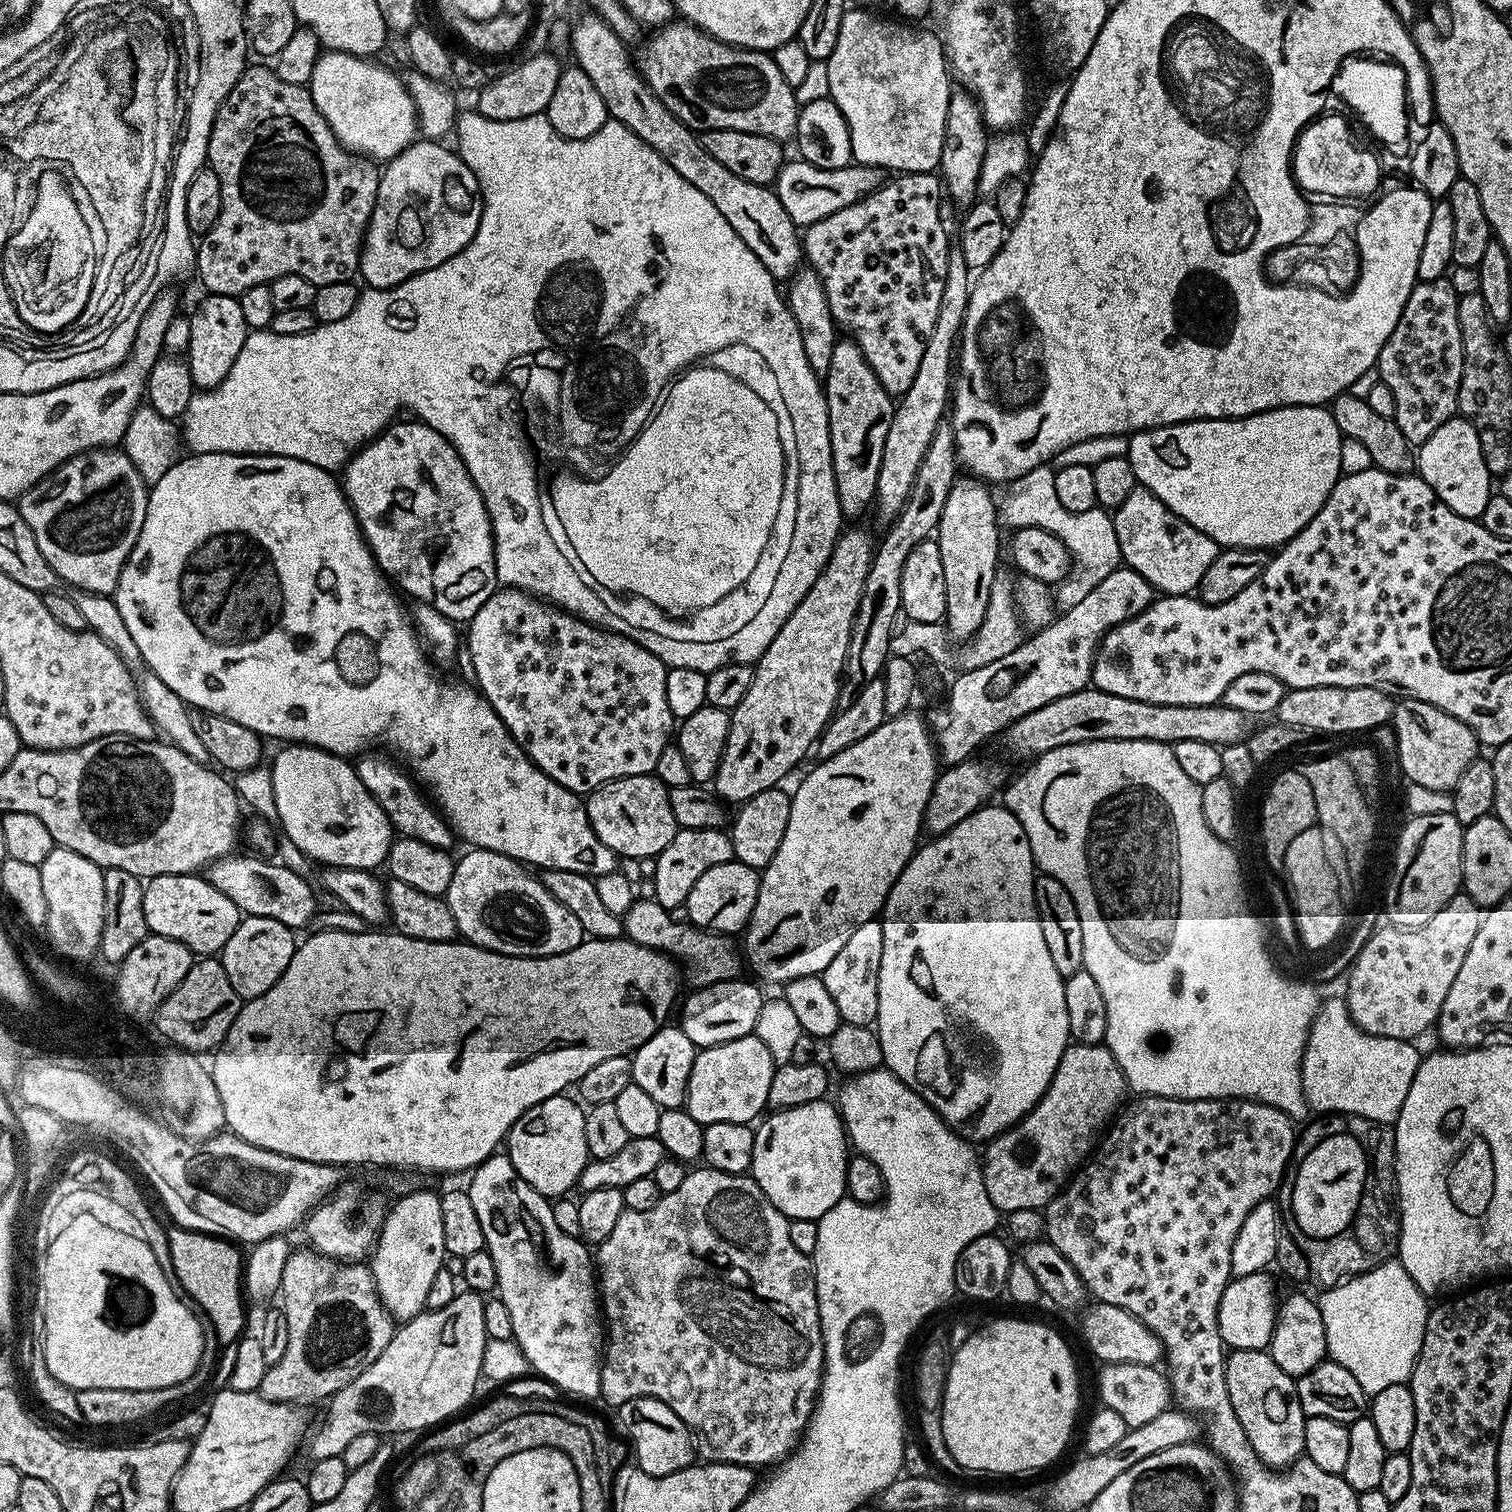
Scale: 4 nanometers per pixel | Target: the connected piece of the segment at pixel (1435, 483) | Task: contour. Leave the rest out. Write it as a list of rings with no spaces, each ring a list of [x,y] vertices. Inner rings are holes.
[[[1459,414],[1453,416],[1451,420],[1442,422],[1442,426],[1438,426],[1438,430],[1434,430],[1434,434],[1430,434],[1430,438],[1426,438],[1426,442],[1419,445],[1418,475],[1432,487],[1434,494],[1438,494],[1442,503],[1450,506],[1450,510],[1454,510],[1454,514],[1471,520],[1480,517],[1482,510],[1486,510],[1486,502],[1494,494],[1494,488],[1492,488],[1494,478],[1486,470],[1486,462],[1482,458],[1480,431]]]

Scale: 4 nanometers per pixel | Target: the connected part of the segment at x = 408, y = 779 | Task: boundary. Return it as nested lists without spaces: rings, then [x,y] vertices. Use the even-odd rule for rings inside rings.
[[[388,754],[361,755],[355,761],[354,767],[358,778],[362,778],[362,786],[370,790],[370,794],[378,802],[378,806],[382,806],[386,818],[400,836],[418,838],[418,842],[426,842],[426,846],[451,849],[454,833],[448,821],[425,795],[421,785],[399,763],[392,764],[391,759],[393,760],[393,757]]]

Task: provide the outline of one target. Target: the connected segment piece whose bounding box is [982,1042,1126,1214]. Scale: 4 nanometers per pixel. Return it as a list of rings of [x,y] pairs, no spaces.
[[[1069,1043],[1044,1097],[1017,1124],[995,1136],[993,1140],[987,1141],[985,1148],[988,1149],[982,1152],[986,1194],[990,1194],[990,1202],[994,1202],[996,1211],[1007,1214],[1027,1208],[1047,1208],[1048,1203],[1059,1194],[1073,1173],[1085,1163],[1089,1153],[1097,1147],[1098,1137],[1125,1103],[1124,1092],[1126,1093],[1124,1072],[1107,1046],[1103,1043]]]

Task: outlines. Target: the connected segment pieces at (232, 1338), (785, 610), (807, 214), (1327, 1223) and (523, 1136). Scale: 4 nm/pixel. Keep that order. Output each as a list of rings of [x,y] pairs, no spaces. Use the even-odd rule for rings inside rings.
[[[172,1226],[167,1229],[167,1233],[170,1242],[170,1259],[174,1262],[174,1274],[179,1291],[203,1315],[210,1318],[214,1326],[214,1334],[222,1346],[235,1345],[245,1331],[243,1330],[245,1297],[242,1295],[242,1252],[241,1256],[239,1252],[241,1249],[219,1235],[209,1235],[207,1232],[197,1232],[190,1228]]]
[[[461,111],[456,119],[454,129],[456,135],[456,146],[458,154],[470,166],[470,170],[478,178],[480,196],[484,200],[482,218],[478,222],[478,230],[472,241],[465,246],[454,258],[442,262],[442,266],[431,268],[425,272],[419,272],[417,276],[410,277],[393,288],[369,288],[365,287],[358,298],[358,306],[346,314],[338,322],[320,324],[306,334],[278,334],[271,330],[249,331],[246,342],[242,346],[242,354],[234,358],[234,366],[230,366],[230,374],[216,388],[200,390],[195,393],[190,406],[184,411],[182,417],[182,440],[189,453],[214,454],[215,452],[235,452],[237,454],[255,454],[258,456],[285,456],[286,458],[298,458],[302,462],[310,462],[310,466],[325,468],[333,474],[339,473],[352,459],[354,453],[363,448],[369,440],[375,440],[390,423],[388,417],[388,404],[405,404],[412,412],[417,412],[419,419],[428,424],[438,434],[445,436],[452,443],[454,450],[462,458],[470,478],[478,486],[478,490],[484,495],[484,505],[488,511],[488,517],[492,523],[492,537],[496,543],[496,579],[503,587],[520,588],[523,592],[530,592],[541,600],[548,601],[573,616],[579,616],[581,620],[587,620],[593,626],[606,628],[610,632],[617,632],[623,636],[629,636],[634,642],[638,642],[646,650],[650,650],[671,671],[666,678],[666,702],[670,706],[673,717],[677,721],[685,720],[694,710],[705,707],[706,704],[706,675],[718,670],[718,666],[727,664],[751,664],[755,665],[760,655],[774,642],[774,634],[782,630],[782,622],[794,614],[798,602],[806,598],[810,586],[822,574],[830,558],[836,540],[842,531],[842,517],[840,515],[840,503],[838,502],[838,490],[834,478],[834,466],[832,465],[832,447],[830,446],[830,430],[828,429],[828,407],[822,387],[821,377],[816,376],[806,360],[806,353],[802,348],[802,338],[799,337],[799,326],[795,324],[791,310],[788,308],[785,297],[779,292],[778,282],[758,262],[758,254],[738,238],[734,226],[722,218],[718,206],[698,190],[674,166],[667,164],[662,157],[656,153],[650,145],[642,138],[632,133],[622,122],[609,118],[590,138],[581,140],[567,140],[562,138],[550,126],[547,115],[541,114],[530,118],[514,118],[513,120],[495,120],[486,118],[477,111]],[[720,372],[742,372],[742,376],[772,376],[774,382],[758,384],[762,388],[768,388],[768,392],[780,392],[784,394],[784,404],[790,412],[790,418],[794,422],[796,436],[748,436],[748,424],[742,420],[742,402],[734,402],[734,382],[720,374]]]
[[[789,159],[780,169],[774,191],[782,206],[786,206],[786,214],[790,214],[798,226],[813,224],[830,214],[838,214],[838,210],[846,210],[846,206],[854,206],[854,202],[877,192],[886,180],[881,169],[871,168],[868,164],[851,162],[844,168],[820,169],[806,159],[795,159]]]
[[[1347,1133],[1338,1135],[1306,1157],[1306,1163],[1295,1169],[1294,1181],[1297,1185],[1296,1213],[1300,1224],[1310,1233],[1327,1236],[1343,1228],[1352,1215],[1364,1181],[1364,1156],[1360,1156],[1360,1148],[1356,1148],[1356,1143]]]
[[[561,1094],[538,1102],[538,1106],[526,1110],[526,1114],[514,1122],[506,1137],[506,1154],[517,1177],[549,1198],[571,1193],[568,1191],[577,1187],[582,1170],[590,1159],[586,1146],[585,1109],[570,1097]]]

